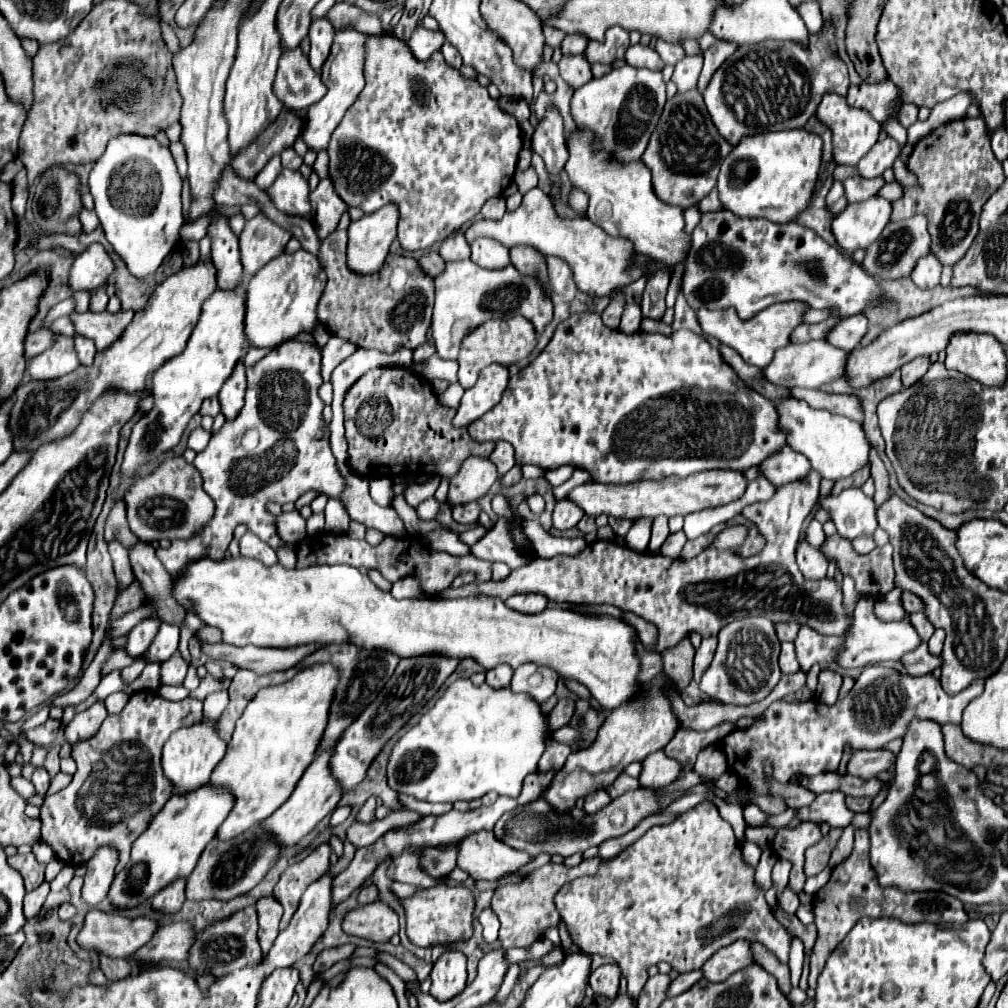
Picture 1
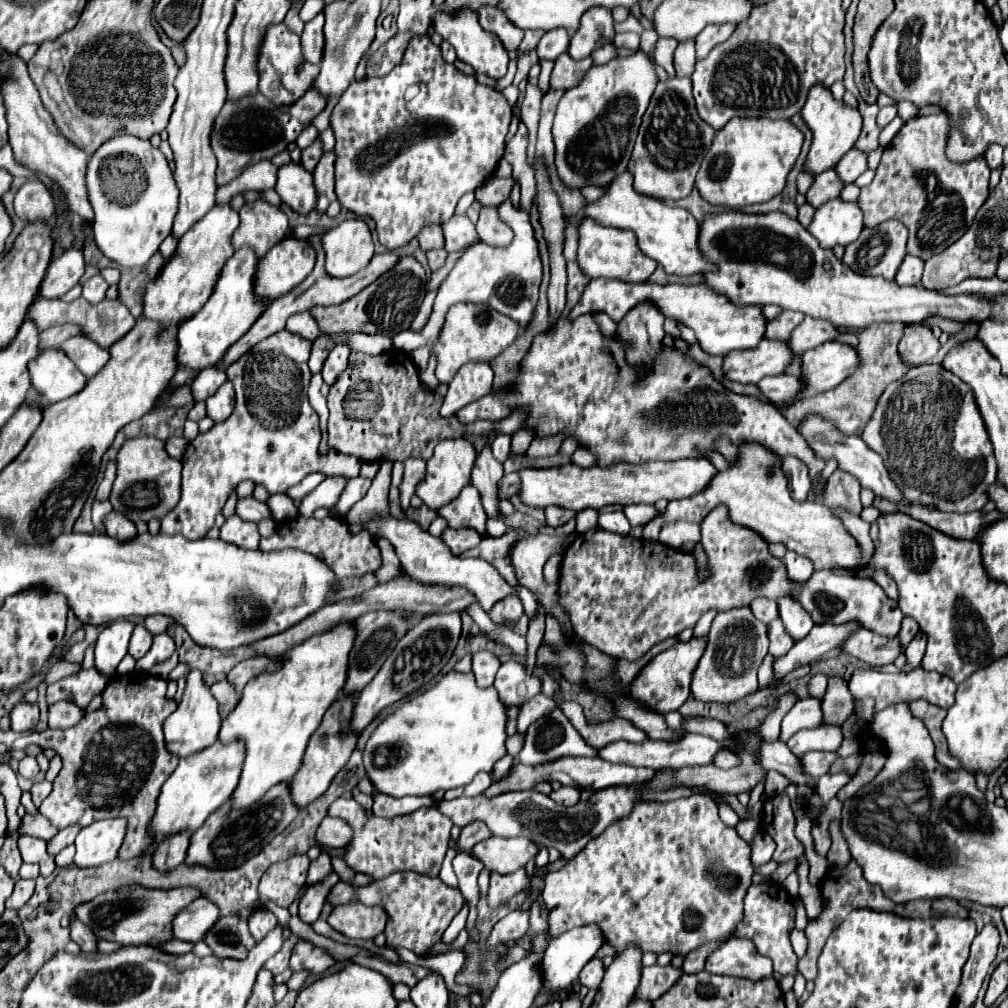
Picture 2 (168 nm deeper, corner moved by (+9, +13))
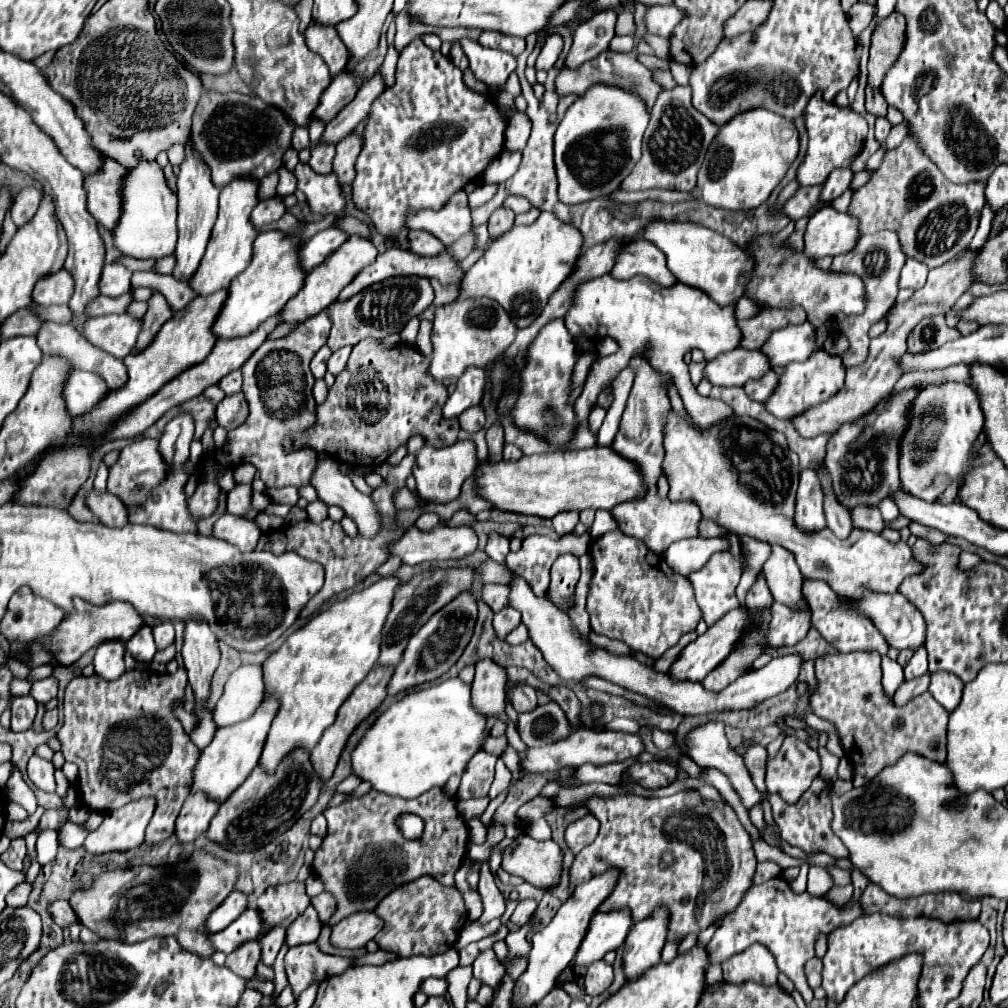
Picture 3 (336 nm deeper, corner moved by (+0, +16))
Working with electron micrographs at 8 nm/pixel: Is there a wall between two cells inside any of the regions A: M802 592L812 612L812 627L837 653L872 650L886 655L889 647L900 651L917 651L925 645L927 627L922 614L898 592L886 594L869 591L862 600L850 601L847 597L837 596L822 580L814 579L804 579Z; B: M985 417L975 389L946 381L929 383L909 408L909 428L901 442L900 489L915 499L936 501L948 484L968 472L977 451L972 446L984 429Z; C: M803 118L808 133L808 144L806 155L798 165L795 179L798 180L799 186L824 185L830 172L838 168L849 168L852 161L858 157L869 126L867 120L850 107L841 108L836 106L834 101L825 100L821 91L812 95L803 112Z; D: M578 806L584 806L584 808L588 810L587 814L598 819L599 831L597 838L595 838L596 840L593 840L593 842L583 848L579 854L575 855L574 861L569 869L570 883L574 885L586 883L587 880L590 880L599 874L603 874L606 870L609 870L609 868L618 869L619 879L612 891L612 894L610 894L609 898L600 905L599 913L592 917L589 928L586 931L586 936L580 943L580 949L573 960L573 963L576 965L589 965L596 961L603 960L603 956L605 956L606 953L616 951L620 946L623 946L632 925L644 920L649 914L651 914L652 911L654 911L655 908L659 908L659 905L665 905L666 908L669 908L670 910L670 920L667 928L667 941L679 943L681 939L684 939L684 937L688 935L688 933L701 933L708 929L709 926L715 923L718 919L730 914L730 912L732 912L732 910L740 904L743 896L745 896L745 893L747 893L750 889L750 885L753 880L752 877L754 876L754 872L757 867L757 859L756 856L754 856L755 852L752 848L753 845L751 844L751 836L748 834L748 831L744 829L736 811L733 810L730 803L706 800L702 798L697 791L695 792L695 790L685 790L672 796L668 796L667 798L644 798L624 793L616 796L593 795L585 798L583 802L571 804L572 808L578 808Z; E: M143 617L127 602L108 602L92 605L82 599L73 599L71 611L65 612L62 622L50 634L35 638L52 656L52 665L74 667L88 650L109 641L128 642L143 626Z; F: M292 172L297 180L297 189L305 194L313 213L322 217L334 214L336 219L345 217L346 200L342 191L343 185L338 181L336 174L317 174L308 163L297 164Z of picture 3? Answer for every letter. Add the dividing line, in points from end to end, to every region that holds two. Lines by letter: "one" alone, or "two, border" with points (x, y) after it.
A: two, border (857, 601), (857, 608), (869, 617), (889, 646)
B: one
C: one
D: two, border (599, 912), (625, 906), (630, 911), (634, 923)
E: one
F: one

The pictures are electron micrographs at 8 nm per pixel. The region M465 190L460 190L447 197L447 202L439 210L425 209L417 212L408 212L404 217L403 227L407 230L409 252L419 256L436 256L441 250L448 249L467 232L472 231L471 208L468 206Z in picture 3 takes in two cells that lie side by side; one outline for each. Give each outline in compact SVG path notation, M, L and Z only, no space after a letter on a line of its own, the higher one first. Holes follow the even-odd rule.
M460 190L447 197L447 202L439 210L408 212L404 217L403 227L409 231L428 232L448 249L454 241L472 231L471 208L468 205L465 190Z
M408 231L406 238L408 239L409 252L419 256L436 256L441 250L445 250L439 240L435 240L434 236L424 231Z

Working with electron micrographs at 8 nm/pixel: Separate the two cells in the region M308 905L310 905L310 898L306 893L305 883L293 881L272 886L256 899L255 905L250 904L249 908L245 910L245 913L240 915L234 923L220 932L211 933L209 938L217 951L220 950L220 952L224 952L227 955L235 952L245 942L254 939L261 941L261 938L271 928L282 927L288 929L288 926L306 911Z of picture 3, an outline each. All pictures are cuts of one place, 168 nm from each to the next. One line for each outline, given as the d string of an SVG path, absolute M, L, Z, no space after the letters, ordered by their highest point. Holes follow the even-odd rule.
M293 881L268 888L255 902L262 924L255 940L261 941L271 928L288 929L306 911L308 905L310 898L306 893L305 883Z
M249 905L245 913L240 915L234 923L226 929L209 936L217 951L224 952L225 955L235 952L238 947L257 938L261 929L261 918L255 905Z

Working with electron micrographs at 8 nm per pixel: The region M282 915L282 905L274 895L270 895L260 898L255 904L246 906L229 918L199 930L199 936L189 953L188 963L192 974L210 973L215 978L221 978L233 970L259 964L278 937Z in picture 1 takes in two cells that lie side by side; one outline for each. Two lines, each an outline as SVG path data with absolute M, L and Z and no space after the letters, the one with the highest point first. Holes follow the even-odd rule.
M274 895L262 897L254 905L258 916L258 941L263 955L266 955L278 937L283 907Z
M253 904L232 914L229 918L199 930L199 936L189 953L188 963L192 974L210 973L215 978L221 978L233 970L251 968L259 964L260 960L263 960L263 952L258 941L257 918L257 910Z

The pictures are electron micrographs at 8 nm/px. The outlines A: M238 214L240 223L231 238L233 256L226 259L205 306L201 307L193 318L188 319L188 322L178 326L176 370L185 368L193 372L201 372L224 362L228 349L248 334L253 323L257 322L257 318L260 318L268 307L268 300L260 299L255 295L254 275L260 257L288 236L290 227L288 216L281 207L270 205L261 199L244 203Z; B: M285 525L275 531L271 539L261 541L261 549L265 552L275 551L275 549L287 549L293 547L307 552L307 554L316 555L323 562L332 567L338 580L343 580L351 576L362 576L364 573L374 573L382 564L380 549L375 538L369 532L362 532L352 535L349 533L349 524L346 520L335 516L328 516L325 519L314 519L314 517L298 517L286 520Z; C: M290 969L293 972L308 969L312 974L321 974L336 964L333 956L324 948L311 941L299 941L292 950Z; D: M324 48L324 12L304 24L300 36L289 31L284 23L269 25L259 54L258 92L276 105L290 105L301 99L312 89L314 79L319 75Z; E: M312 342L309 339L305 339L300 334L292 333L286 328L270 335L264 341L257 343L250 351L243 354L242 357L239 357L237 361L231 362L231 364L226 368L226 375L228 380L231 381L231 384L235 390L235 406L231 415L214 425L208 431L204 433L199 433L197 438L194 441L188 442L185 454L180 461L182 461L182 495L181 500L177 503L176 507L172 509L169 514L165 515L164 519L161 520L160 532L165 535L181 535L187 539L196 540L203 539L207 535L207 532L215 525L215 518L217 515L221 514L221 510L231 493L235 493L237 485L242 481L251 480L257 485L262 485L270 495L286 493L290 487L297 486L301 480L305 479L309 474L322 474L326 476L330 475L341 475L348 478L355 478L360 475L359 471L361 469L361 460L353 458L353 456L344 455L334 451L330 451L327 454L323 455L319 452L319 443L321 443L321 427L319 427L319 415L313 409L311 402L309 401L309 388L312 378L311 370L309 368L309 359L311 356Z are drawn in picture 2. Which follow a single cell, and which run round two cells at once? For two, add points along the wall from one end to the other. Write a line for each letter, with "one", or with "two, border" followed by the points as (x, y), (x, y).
A: two, border (234, 251), (242, 247), (248, 247), (259, 258)
B: one
C: one
D: two, border (300, 36), (299, 42), (303, 56), (309, 62), (319, 64)
E: one

